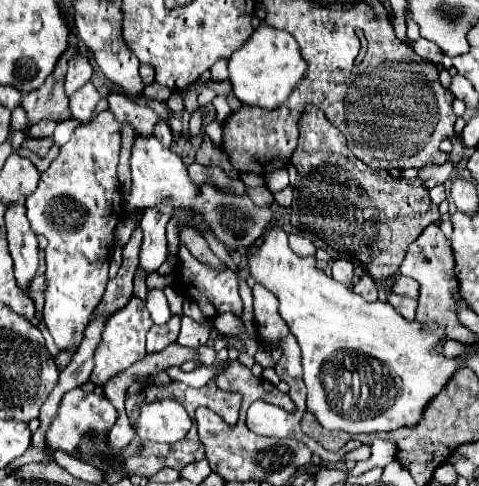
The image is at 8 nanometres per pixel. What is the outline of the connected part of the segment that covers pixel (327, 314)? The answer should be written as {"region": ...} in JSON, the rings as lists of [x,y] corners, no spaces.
{"region":[[[270,225],[262,233],[260,247],[248,247],[244,259],[250,277],[270,289],[280,299],[280,317],[286,321],[302,349],[304,383],[308,387],[308,411],[326,429],[340,429],[346,433],[382,433],[400,427],[412,427],[420,421],[426,403],[442,391],[450,381],[458,363],[446,361],[442,349],[434,349],[444,331],[432,325],[406,321],[388,303],[368,303],[350,287],[330,279],[316,269],[314,257],[298,257],[288,245],[288,233],[280,225]]]}

